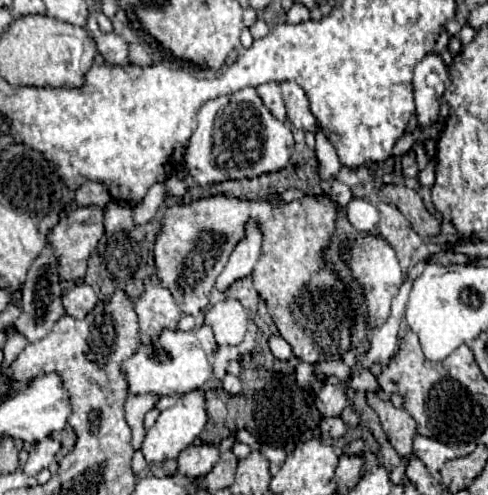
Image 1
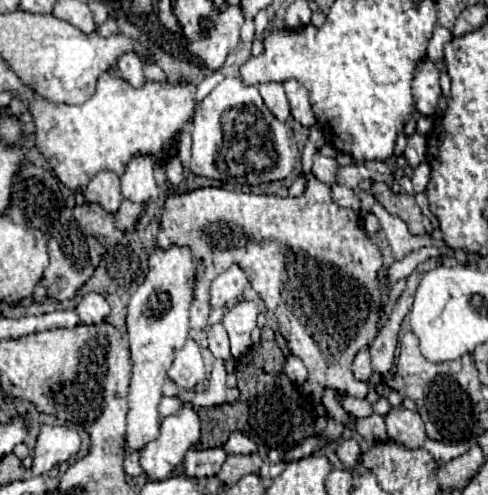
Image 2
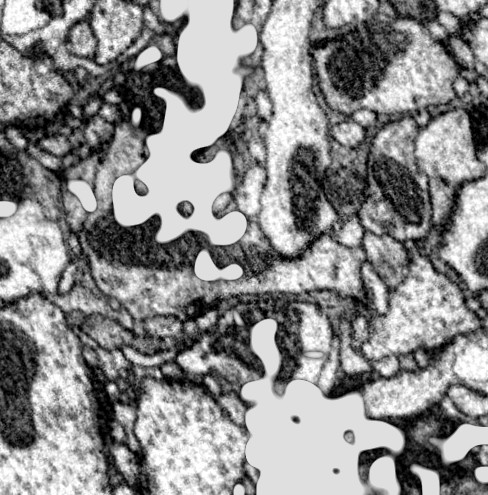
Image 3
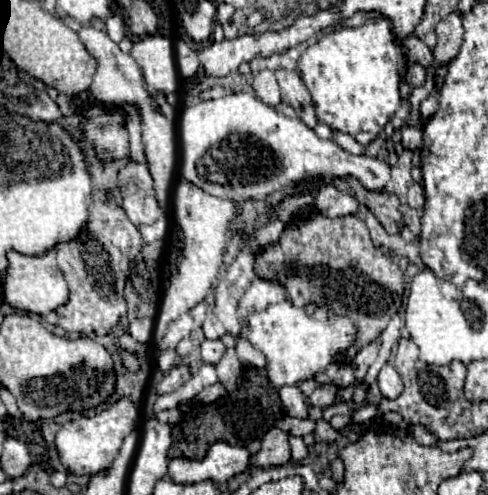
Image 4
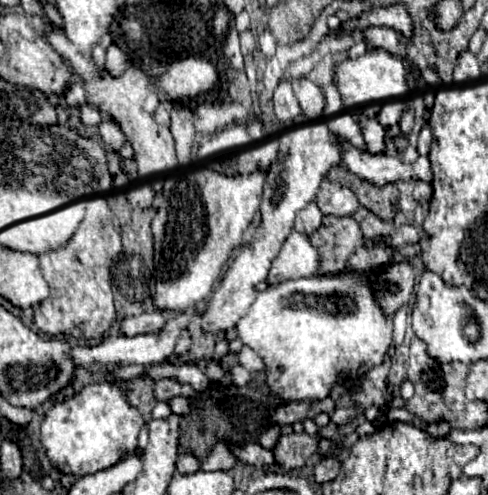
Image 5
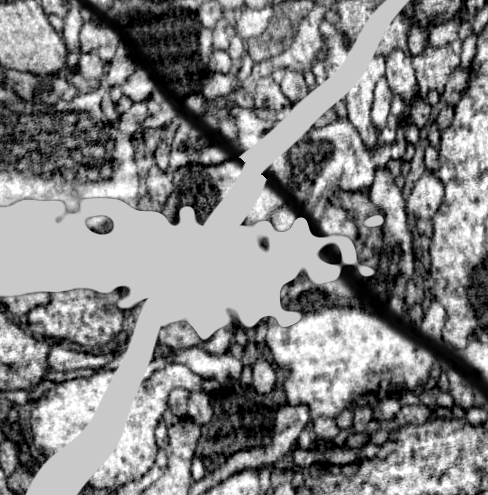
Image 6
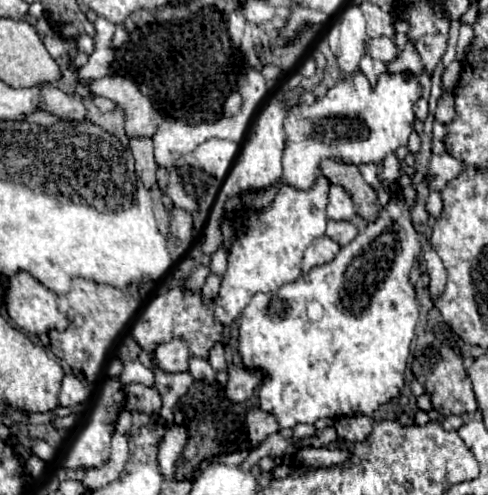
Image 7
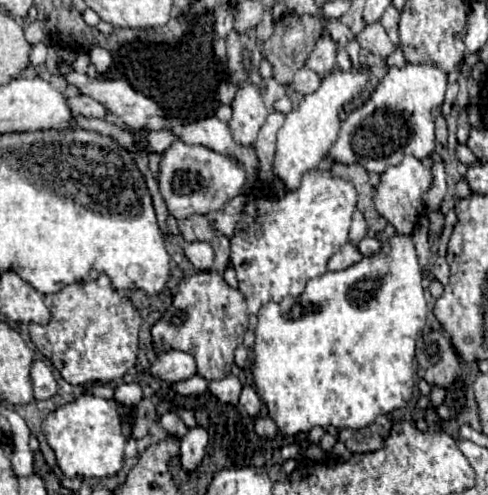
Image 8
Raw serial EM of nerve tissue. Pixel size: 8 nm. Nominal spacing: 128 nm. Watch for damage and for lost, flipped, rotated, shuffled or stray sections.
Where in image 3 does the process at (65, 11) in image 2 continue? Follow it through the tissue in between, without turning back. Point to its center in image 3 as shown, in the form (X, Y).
(477, 405)

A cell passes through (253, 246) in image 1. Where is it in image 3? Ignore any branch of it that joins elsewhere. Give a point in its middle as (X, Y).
(246, 198)

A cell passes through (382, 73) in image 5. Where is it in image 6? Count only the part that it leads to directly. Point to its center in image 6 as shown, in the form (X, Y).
(383, 96)

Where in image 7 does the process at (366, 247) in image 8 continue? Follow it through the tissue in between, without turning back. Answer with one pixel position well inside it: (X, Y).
(343, 233)

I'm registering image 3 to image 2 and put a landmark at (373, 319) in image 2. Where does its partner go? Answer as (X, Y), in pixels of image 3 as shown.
(99, 223)

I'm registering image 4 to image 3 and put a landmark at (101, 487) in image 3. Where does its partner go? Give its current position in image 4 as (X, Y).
(451, 68)

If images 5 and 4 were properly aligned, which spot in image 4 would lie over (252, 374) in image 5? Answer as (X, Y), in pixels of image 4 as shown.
(244, 382)

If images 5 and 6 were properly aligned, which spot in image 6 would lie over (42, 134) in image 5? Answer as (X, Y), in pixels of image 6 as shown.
(45, 115)

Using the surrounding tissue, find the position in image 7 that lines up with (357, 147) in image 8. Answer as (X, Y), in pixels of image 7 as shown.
(341, 136)

